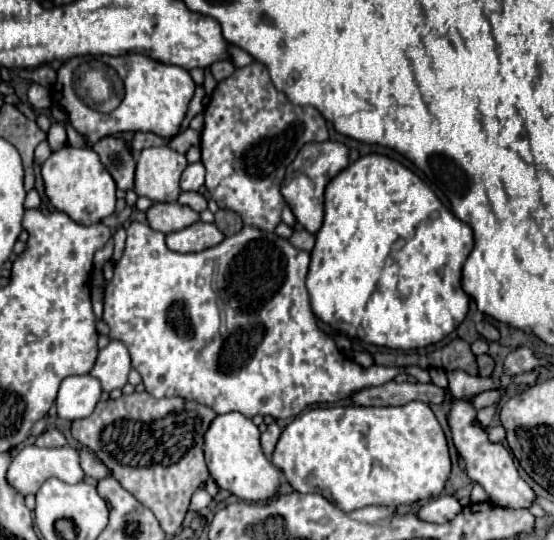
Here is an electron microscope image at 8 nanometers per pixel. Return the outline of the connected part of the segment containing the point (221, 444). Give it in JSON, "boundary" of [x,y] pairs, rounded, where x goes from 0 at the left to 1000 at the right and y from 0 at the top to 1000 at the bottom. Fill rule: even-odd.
{"boundary":[[[433,763],[394,767],[368,804],[368,852],[386,893],[448,930],[491,922],[505,900],[505,874],[480,852],[469,830],[469,800],[462,785]]]}

